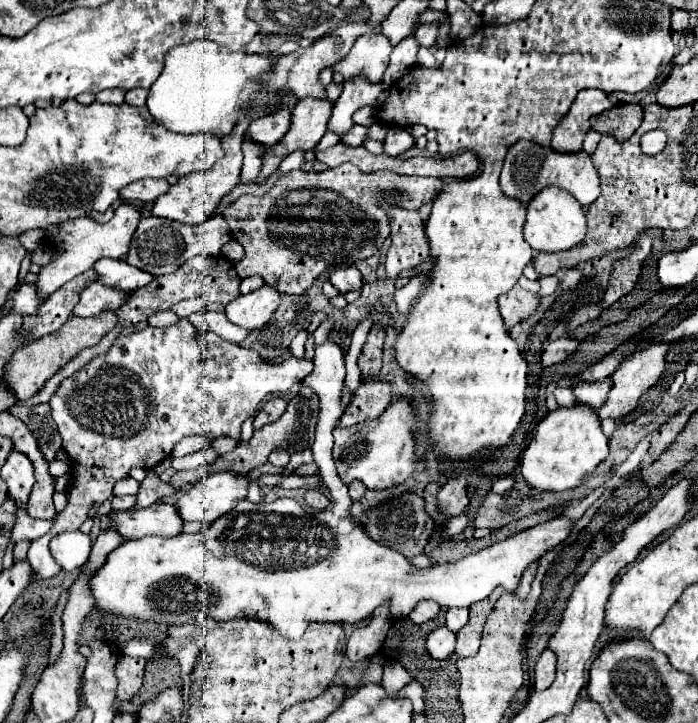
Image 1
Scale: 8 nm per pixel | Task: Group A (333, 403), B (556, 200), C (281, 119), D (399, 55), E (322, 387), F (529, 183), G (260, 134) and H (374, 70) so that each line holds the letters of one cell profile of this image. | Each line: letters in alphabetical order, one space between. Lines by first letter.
A E
B
C G
D
F
H

